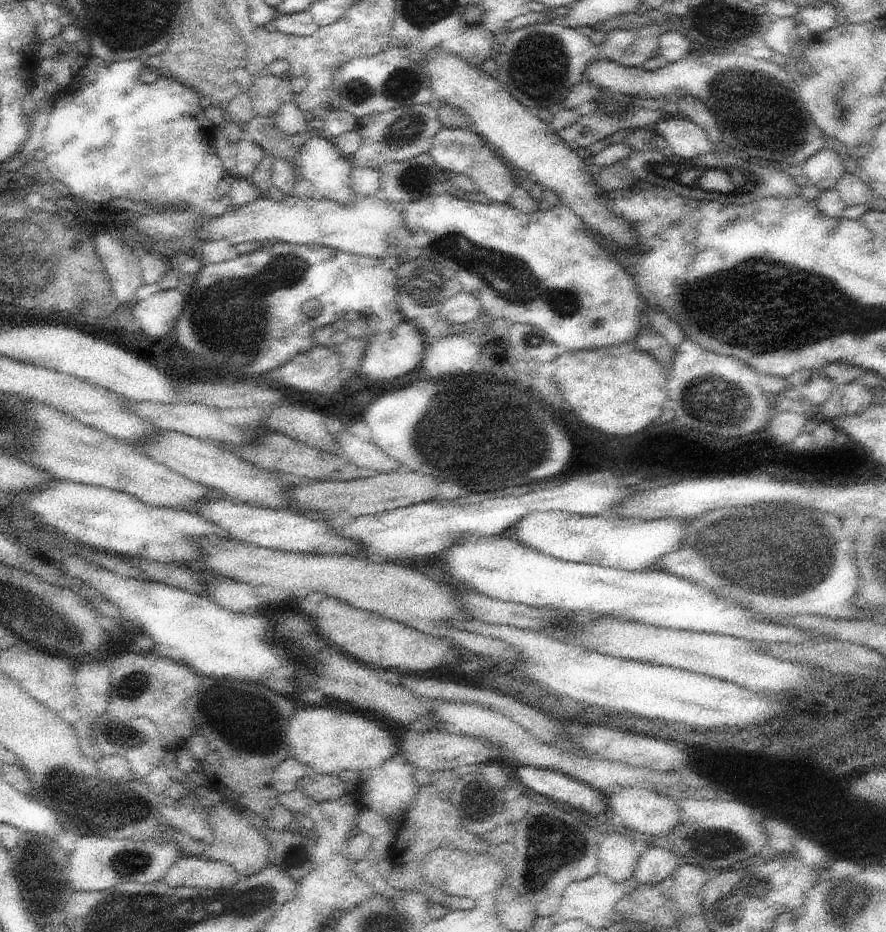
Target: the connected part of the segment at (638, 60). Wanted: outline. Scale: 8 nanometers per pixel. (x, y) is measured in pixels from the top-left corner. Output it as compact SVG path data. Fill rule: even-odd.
M659 24L639 26L635 30L611 30L599 46L601 56L625 68L641 68L659 56Z

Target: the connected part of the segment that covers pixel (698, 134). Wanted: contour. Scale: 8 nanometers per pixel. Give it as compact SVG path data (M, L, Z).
M667 118L655 126L657 136L665 138L667 146L677 158L695 160L711 152L711 142L707 134L687 118Z

